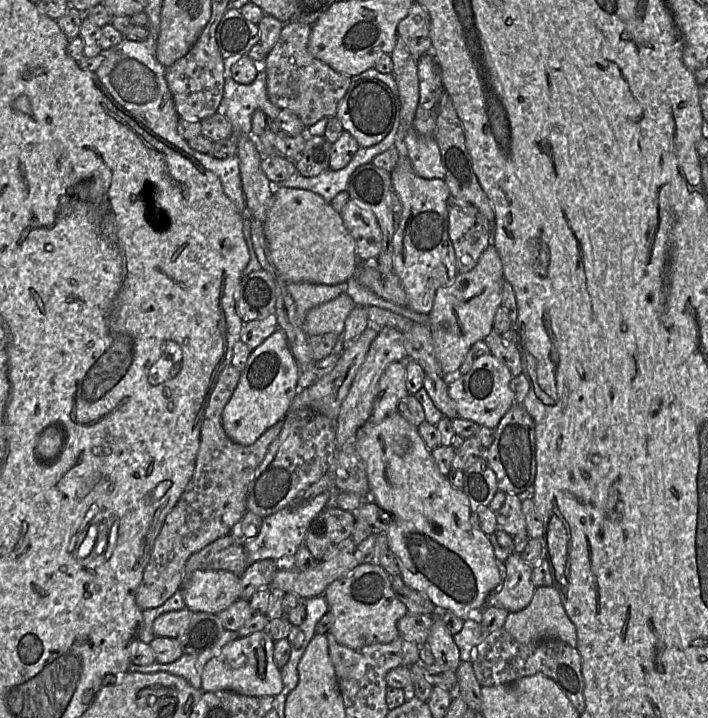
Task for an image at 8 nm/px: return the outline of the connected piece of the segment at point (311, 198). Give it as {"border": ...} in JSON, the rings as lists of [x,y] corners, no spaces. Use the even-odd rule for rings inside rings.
{"border":[[[274,185],[263,229],[271,261],[286,283],[347,283],[359,267],[355,241],[346,229],[340,213],[322,196],[312,191]]]}

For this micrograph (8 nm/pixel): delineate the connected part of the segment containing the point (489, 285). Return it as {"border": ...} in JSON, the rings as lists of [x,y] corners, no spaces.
{"border":[[[494,245],[481,254],[476,266],[466,272],[458,273],[454,281],[439,288],[429,313],[429,329],[436,359],[445,380],[459,373],[459,368],[472,345],[484,341],[493,330],[494,316],[502,302],[505,282],[503,266]]]}

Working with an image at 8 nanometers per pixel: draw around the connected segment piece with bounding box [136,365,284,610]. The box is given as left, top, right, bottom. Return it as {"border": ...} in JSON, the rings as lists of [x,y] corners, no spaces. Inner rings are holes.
{"border":[[[226,366],[220,372],[210,395],[200,431],[200,446],[193,476],[178,503],[167,515],[136,590],[136,603],[142,610],[161,606],[180,590],[186,579],[185,567],[191,555],[229,534],[232,527],[242,519],[247,512],[249,483],[271,443],[283,428],[284,422],[279,420],[249,446],[237,444],[227,436],[222,425],[222,412],[239,382],[240,374],[234,366]]]}

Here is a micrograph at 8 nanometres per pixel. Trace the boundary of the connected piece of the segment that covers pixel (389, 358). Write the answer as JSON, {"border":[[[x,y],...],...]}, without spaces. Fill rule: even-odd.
{"border":[[[391,326],[380,328],[372,342],[365,361],[359,368],[349,392],[343,400],[337,416],[336,448],[339,450],[346,442],[356,442],[356,434],[370,418],[378,392],[379,380],[386,367],[392,362],[404,362],[409,359],[404,347],[404,333]]]}

